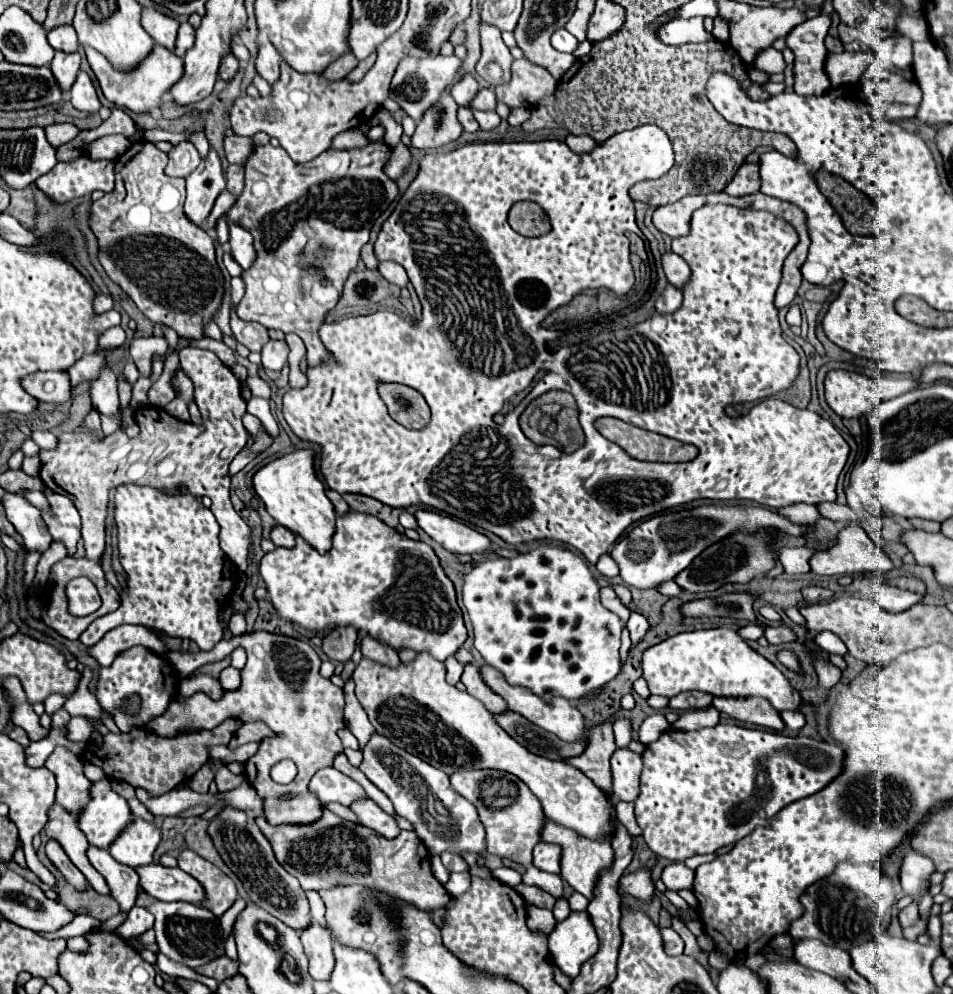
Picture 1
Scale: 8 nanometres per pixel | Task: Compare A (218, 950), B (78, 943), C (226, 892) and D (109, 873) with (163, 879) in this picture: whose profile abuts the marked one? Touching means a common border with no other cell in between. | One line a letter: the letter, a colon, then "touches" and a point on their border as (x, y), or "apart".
A: touches (180, 901)
B: apart
C: touches (196, 880)
D: touches (138, 878)

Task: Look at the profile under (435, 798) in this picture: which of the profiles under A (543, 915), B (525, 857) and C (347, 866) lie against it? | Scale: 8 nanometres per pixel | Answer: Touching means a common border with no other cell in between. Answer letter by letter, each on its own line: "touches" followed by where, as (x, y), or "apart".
A: apart
B: touches (474, 806)
C: touches (423, 843)

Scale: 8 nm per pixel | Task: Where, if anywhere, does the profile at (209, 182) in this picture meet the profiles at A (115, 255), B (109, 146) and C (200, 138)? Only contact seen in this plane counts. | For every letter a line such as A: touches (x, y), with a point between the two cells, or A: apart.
A: touches (184, 209)
B: apart
C: touches (206, 153)

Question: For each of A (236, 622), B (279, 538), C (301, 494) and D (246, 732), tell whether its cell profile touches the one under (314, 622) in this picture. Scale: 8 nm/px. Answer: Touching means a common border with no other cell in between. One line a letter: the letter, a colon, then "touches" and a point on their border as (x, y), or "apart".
A: apart
B: touches (287, 546)
C: touches (331, 540)
D: apart

